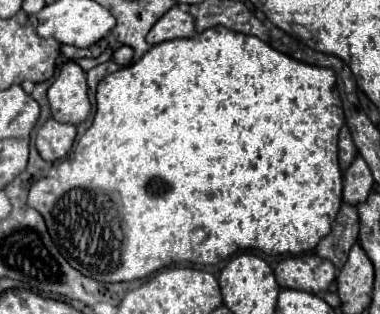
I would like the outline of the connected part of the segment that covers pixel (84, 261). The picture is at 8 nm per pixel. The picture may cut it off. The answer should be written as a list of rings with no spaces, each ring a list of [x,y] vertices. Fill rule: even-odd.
[[[211,27],[203,33],[197,33],[189,39],[173,39],[173,41],[163,41],[159,45],[153,45],[137,63],[129,65],[129,67],[121,67],[119,71],[107,75],[99,87],[97,87],[97,113],[93,119],[93,125],[87,129],[87,133],[79,139],[75,151],[61,161],[61,165],[57,167],[57,173],[53,177],[43,177],[39,181],[35,181],[31,185],[29,191],[29,199],[27,203],[37,209],[49,229],[49,235],[53,237],[53,243],[57,245],[57,249],[61,251],[61,255],[69,261],[69,265],[73,265],[77,271],[81,271],[83,275],[97,279],[97,281],[107,281],[107,283],[115,283],[115,281],[135,281],[135,279],[143,279],[159,269],[164,267],[180,265],[186,262],[191,264],[199,264],[201,266],[215,265],[227,257],[231,257],[233,253],[237,253],[239,249],[259,249],[267,255],[303,255],[307,251],[313,251],[317,247],[317,243],[331,231],[331,223],[341,207],[341,191],[343,191],[343,173],[339,167],[339,155],[337,155],[337,139],[339,139],[339,131],[343,127],[345,115],[343,115],[343,107],[341,107],[341,97],[337,93],[337,77],[333,69],[327,67],[317,67],[317,65],[307,65],[307,63],[299,63],[279,51],[275,51],[271,45],[267,45],[265,41],[253,37],[253,35],[243,35],[243,33],[235,33],[227,27]]]

